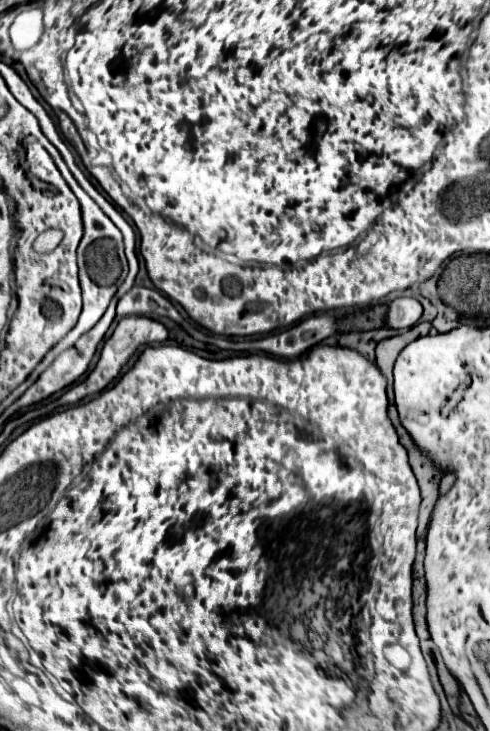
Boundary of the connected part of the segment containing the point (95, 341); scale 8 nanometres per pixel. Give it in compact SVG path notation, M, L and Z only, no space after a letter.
M111 302L111 306L103 314L103 318L97 322L97 326L93 326L87 334L83 334L73 348L65 350L59 356L59 360L55 360L49 366L49 370L45 370L41 374L41 378L31 386L33 388L33 404L71 386L79 376L83 376L87 372L87 368L97 352L97 346L103 340L105 332L109 330L113 318L115 318L115 302Z

